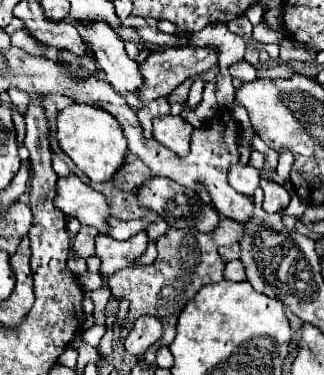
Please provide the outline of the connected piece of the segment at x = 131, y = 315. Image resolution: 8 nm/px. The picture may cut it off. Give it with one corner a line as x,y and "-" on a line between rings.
221,219
217,231
213,233
197,233
193,229
169,229
163,237
157,239
157,259
151,265
137,265
129,267
125,271
117,271
107,277
107,285
121,303
123,299
129,301
127,315
123,319
123,325
133,323
141,315
153,315
161,321
163,325
163,337
157,341
157,347
161,345
171,345
175,339
175,325
177,317
187,305
187,301
193,299
193,295
209,283
219,283
223,281
223,271
225,271
225,261
219,257
217,247
221,245
233,245
241,241
245,235
245,227
233,219

